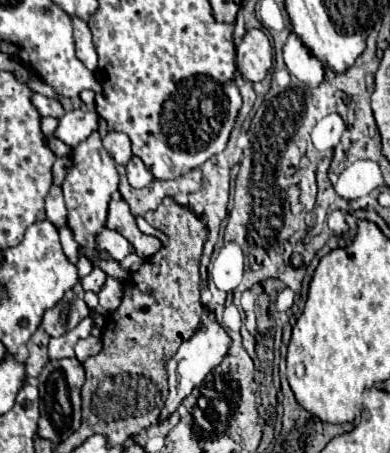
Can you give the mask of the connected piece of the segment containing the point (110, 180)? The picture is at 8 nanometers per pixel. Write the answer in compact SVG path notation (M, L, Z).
M93 132L87 140L83 140L79 146L73 148L71 166L69 166L67 178L61 186L63 196L65 196L65 204L67 204L67 224L73 232L75 242L79 244L83 254L89 258L89 262L95 268L101 268L103 272L107 272L109 276L115 276L115 278L125 282L125 278L129 274L125 270L121 270L117 264L103 262L95 252L97 250L97 238L99 238L99 234L101 234L101 230L105 228L105 222L107 222L107 206L109 206L111 194L117 190L117 186L119 186L119 174L117 174L115 162L105 152L99 132Z

